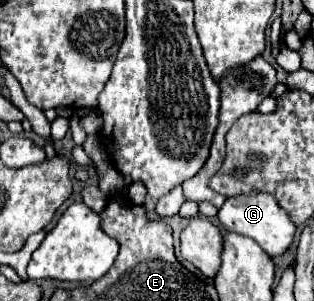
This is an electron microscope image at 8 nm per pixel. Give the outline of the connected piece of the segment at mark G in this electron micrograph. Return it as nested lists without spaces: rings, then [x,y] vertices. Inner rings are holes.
[[[255,192],[255,194],[241,194],[231,196],[225,200],[225,204],[219,208],[219,220],[225,226],[225,230],[233,230],[241,236],[253,238],[269,256],[285,254],[295,238],[295,224],[289,218],[289,214],[277,204],[275,196],[269,192]]]

